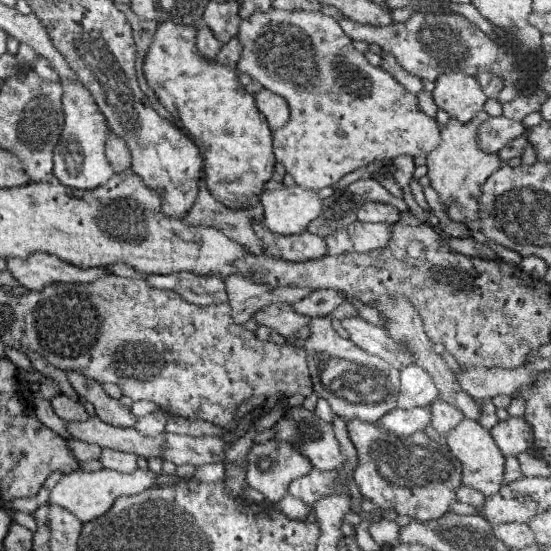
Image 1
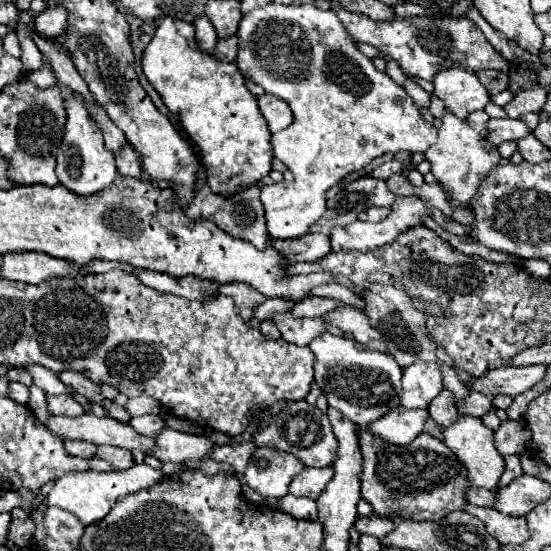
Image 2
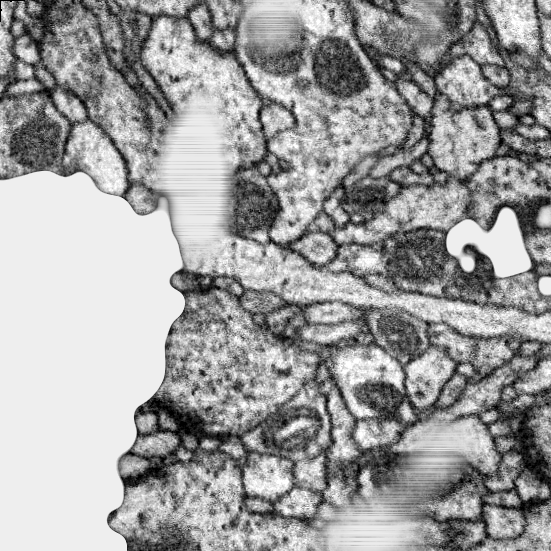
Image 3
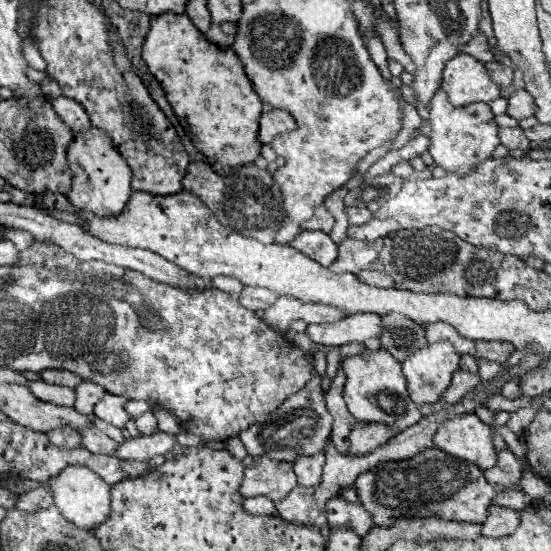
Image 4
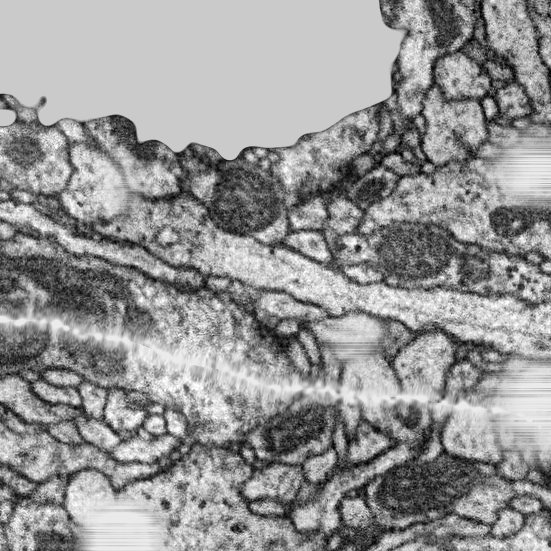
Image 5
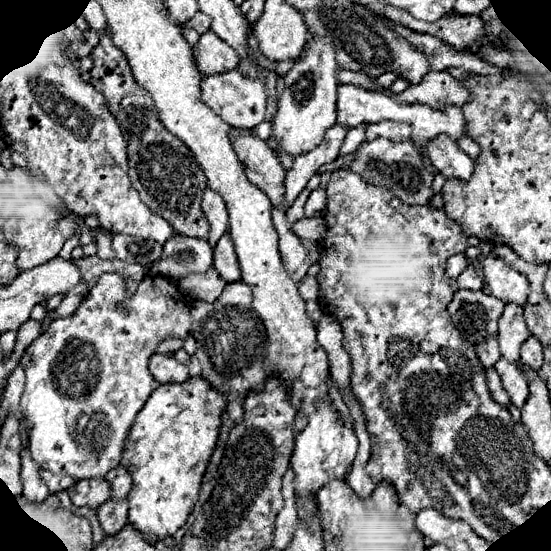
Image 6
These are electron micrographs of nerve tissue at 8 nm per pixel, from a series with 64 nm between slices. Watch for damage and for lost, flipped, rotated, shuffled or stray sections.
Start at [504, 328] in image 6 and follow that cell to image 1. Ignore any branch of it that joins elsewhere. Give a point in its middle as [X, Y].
[122, 462]

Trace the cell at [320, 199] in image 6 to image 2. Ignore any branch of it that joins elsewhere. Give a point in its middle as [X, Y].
[300, 428]

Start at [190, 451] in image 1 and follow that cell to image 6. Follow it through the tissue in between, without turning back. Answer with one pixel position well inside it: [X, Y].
[510, 286]

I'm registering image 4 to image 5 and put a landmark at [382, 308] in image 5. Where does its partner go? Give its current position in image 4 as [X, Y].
[390, 310]

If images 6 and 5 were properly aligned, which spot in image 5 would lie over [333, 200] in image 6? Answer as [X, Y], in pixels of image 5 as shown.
[289, 369]

